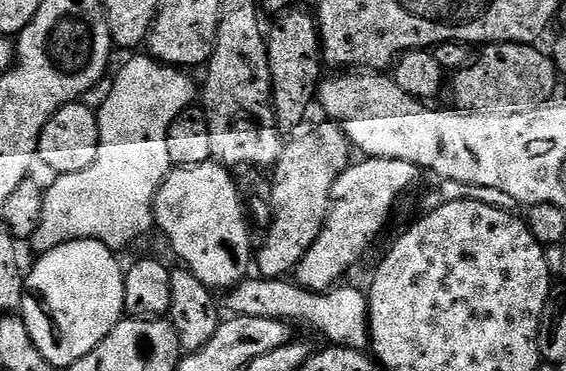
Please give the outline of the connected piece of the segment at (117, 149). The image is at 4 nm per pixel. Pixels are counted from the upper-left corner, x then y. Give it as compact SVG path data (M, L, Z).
M141 54L142 56L134 56L118 73L114 76L114 85L110 88L110 93L106 96L106 101L102 104L102 109L97 109L96 115L98 117L98 146L96 150L96 158L92 165L85 167L84 170L58 176L55 179L55 184L48 188L46 197L44 198L44 206L42 207L42 220L38 224L37 230L31 236L30 244L38 248L39 253L44 253L50 248L56 247L57 244L67 244L69 241L76 240L96 240L115 252L121 251L124 248L136 241L140 236L144 235L149 228L153 227L153 200L158 187L162 185L162 180L166 177L168 171L168 161L166 159L166 131L168 126L172 126L172 122L177 116L182 115L191 107L190 99L195 99L196 84L189 80L185 71L179 70L174 66L167 66L149 55Z

